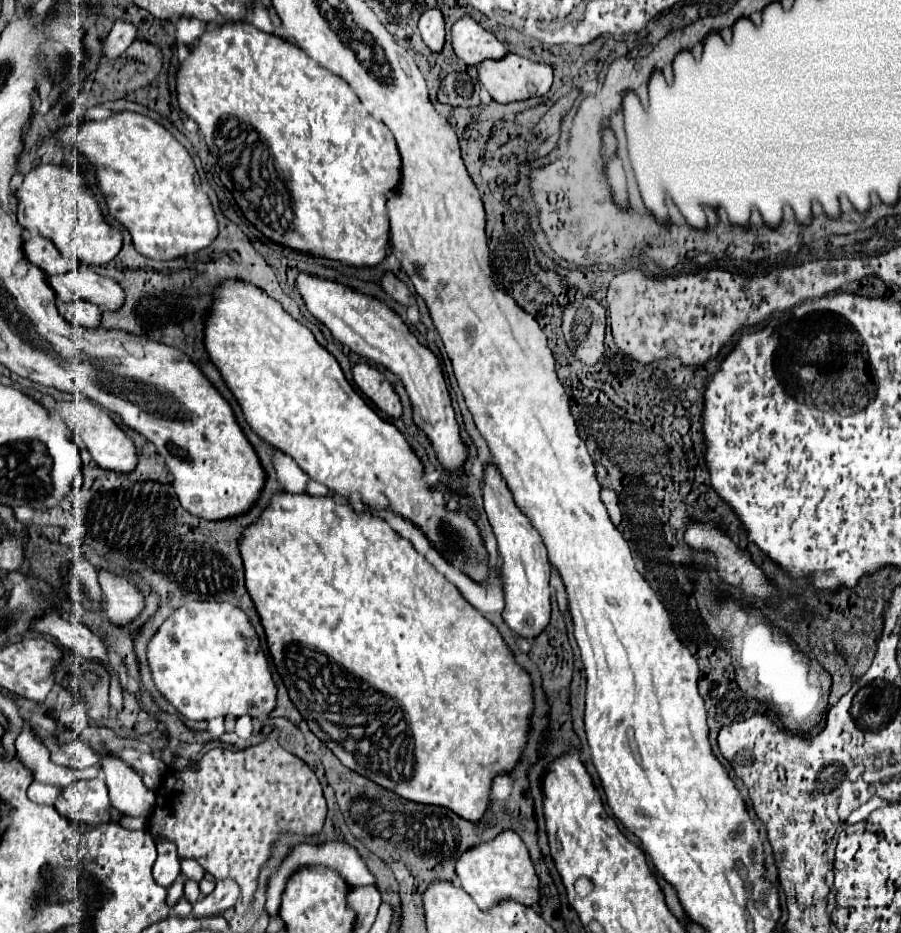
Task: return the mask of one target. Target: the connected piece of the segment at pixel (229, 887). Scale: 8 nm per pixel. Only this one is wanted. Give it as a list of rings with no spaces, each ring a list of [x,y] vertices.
[[[222,879],[216,883],[212,895],[194,903],[194,917],[210,917],[220,911],[226,911],[238,901],[238,897],[240,897],[238,883],[234,883],[234,879]]]

